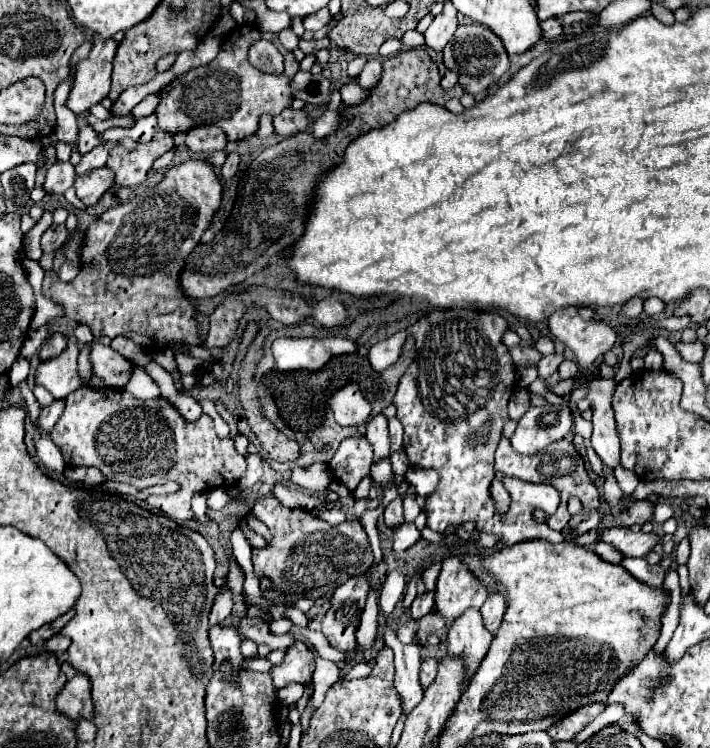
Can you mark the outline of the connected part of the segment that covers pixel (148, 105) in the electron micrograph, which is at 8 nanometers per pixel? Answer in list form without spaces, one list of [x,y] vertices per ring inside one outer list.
[[[154,92],[154,94],[148,94],[134,110],[132,110],[132,114],[134,114],[134,118],[138,120],[138,118],[142,118],[142,116],[148,116],[148,114],[152,114],[154,110],[156,110],[156,106],[158,106],[158,102],[160,102],[160,94],[162,92]]]

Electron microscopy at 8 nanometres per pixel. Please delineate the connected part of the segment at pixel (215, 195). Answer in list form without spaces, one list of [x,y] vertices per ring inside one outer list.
[[[188,160],[180,166],[168,168],[164,180],[154,188],[144,190],[120,208],[112,208],[96,218],[86,230],[82,248],[82,270],[72,282],[55,282],[55,271],[46,271],[42,294],[62,306],[68,320],[90,326],[94,336],[126,336],[146,348],[176,346],[180,342],[200,344],[194,322],[194,306],[178,286],[178,274],[184,258],[200,242],[214,212],[222,200],[222,180],[206,160]]]

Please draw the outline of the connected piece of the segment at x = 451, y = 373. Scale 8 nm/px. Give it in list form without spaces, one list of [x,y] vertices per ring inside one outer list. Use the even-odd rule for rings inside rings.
[[[436,310],[420,318],[410,334],[416,340],[416,360],[408,366],[400,378],[398,392],[394,396],[394,406],[398,410],[398,420],[404,426],[404,450],[412,466],[432,468],[438,472],[436,490],[426,496],[428,528],[436,532],[446,532],[448,526],[456,528],[462,522],[474,522],[476,530],[500,536],[500,546],[510,546],[528,538],[544,538],[550,542],[562,542],[564,536],[548,528],[548,524],[538,524],[534,520],[534,506],[546,514],[556,514],[560,504],[560,492],[550,484],[528,484],[506,476],[502,484],[512,496],[510,512],[495,513],[493,502],[488,498],[488,486],[494,478],[494,452],[502,438],[502,426],[508,420],[508,398],[516,384],[516,368],[510,358],[510,350],[502,344],[502,334],[508,330],[508,322],[494,310],[476,314],[474,310]]]

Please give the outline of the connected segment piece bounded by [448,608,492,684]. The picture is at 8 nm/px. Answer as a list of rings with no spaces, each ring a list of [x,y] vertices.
[[[468,610],[456,620],[448,630],[448,656],[462,660],[464,664],[464,684],[472,680],[476,674],[476,666],[488,654],[492,642],[492,634],[484,630],[482,618],[478,610]]]

